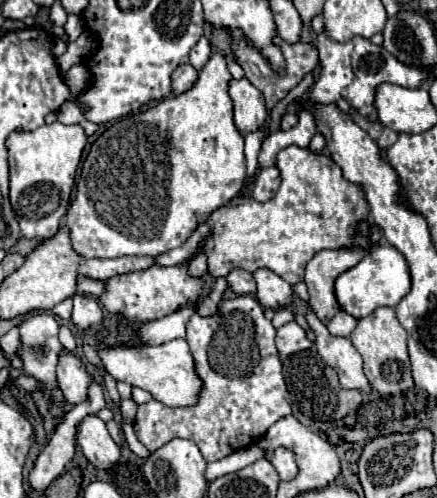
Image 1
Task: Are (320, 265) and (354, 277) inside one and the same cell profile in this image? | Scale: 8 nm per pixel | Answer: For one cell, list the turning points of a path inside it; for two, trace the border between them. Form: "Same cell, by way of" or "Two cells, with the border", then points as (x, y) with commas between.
Two cells, with the border (342, 309), (335, 296), (335, 280), (343, 272), (347, 272), (349, 268), (356, 266), (376, 245)

